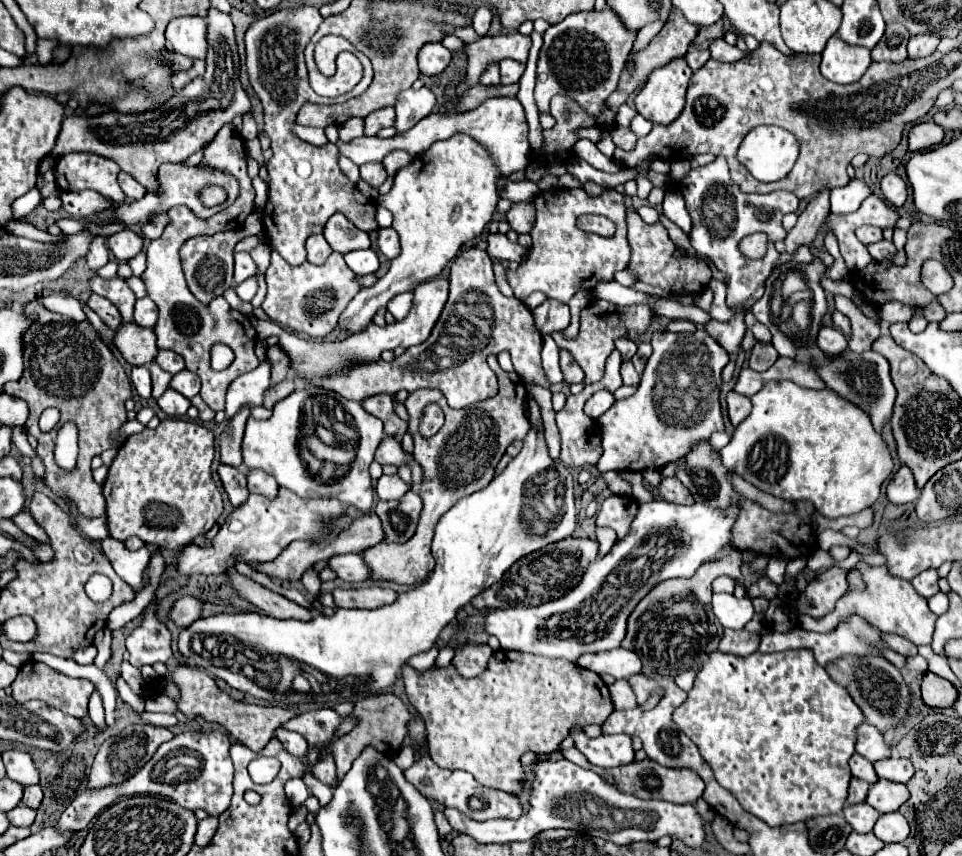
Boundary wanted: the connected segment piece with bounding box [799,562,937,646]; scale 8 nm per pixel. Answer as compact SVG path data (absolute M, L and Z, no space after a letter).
M865 562L855 564L851 570L857 570L861 574L861 580L865 584L865 588L853 588L849 586L849 590L845 592L845 596L837 602L837 608L827 614L821 620L815 618L807 618L801 616L801 628L811 630L811 632L833 632L841 622L845 622L851 616L859 616L865 622L869 622L873 628L881 630L881 632L891 632L891 634L899 634L907 640L911 640L915 646L921 644L931 644L931 636L933 636L933 628L935 628L935 620L937 616L929 610L927 600L921 598L913 584L901 578L895 578L887 572L885 566L869 566Z

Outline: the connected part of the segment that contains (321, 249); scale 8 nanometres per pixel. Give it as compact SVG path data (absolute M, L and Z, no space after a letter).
M313 234L307 238L307 260L313 264L323 264L331 256L331 246L323 234Z

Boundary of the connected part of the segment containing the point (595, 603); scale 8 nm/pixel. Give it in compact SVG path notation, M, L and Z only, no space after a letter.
M662 499L639 504L629 534L623 540L617 540L605 556L599 556L589 564L581 582L571 592L539 606L489 610L483 628L487 634L499 638L503 650L565 658L569 662L575 662L587 652L619 648L627 632L627 618L639 600L643 600L657 582L677 576L689 578L703 562L729 548L737 514L737 506L719 512L705 504L675 506Z

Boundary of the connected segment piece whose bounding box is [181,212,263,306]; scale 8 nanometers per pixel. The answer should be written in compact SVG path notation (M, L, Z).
M253 212L247 220L243 230L231 230L231 232L221 232L215 236L197 236L187 240L181 246L181 264L183 264L183 272L187 278L187 286L191 290L191 294L201 302L201 304L209 304L213 298L223 296L225 290L229 290L233 286L233 246L243 240L245 236L253 236L259 234L263 230L261 224L261 216L257 212Z

